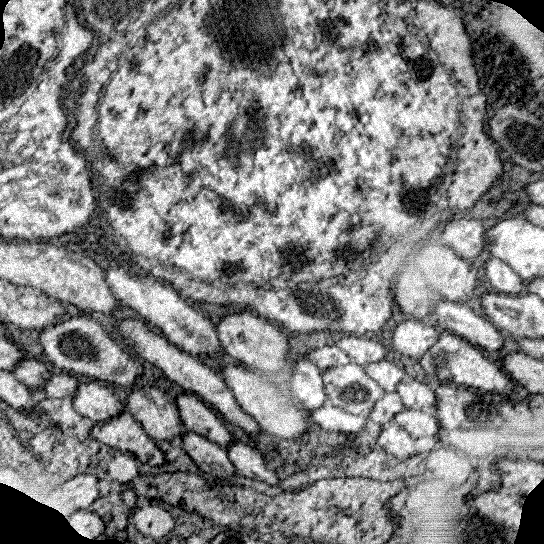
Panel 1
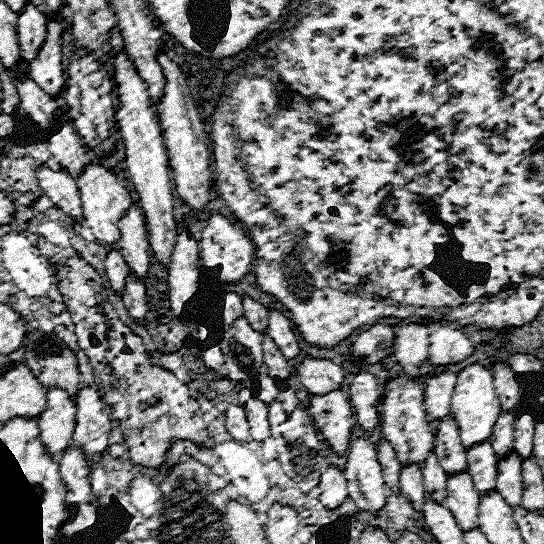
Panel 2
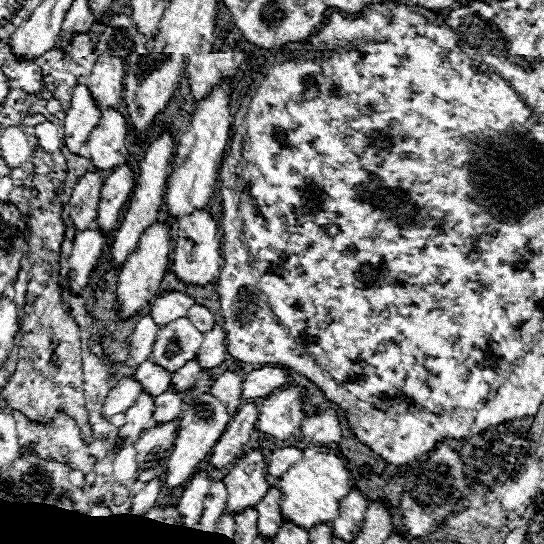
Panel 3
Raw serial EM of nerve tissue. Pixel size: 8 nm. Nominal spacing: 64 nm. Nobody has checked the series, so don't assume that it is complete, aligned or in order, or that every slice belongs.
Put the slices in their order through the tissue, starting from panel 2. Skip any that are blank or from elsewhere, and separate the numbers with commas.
2, 1, 3

